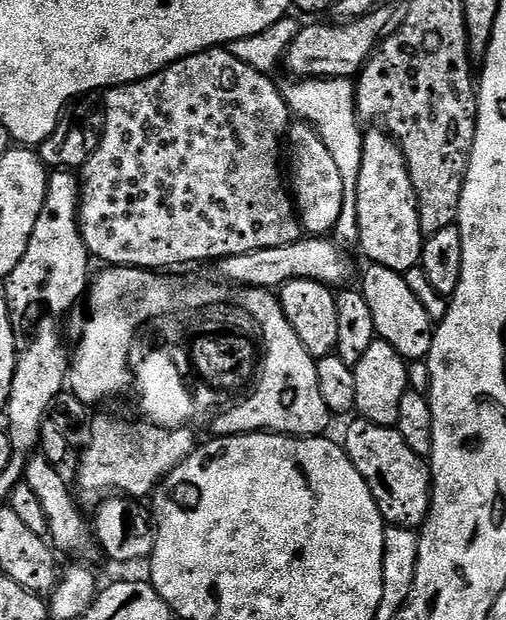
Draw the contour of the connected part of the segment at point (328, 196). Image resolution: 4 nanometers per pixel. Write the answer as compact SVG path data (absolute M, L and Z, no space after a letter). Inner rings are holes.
M296 121L288 130L286 141L289 143L289 154L291 150L291 170L289 166L289 186L293 191L293 201L299 216L300 227L311 236L327 236L332 233L341 216L341 204L345 196L345 184L341 184L341 172L337 169L337 163L333 161L333 155L329 148L317 136L317 132L306 122Z

